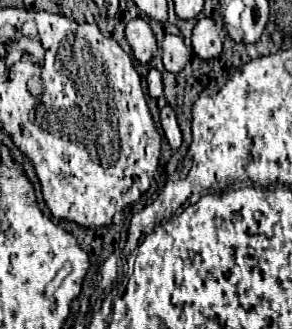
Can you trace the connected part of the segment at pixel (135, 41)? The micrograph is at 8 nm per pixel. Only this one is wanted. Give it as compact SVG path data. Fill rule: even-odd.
M136 18L126 24L126 40L134 52L134 58L142 64L150 62L150 58L156 54L156 38L152 34L152 28L146 20Z

